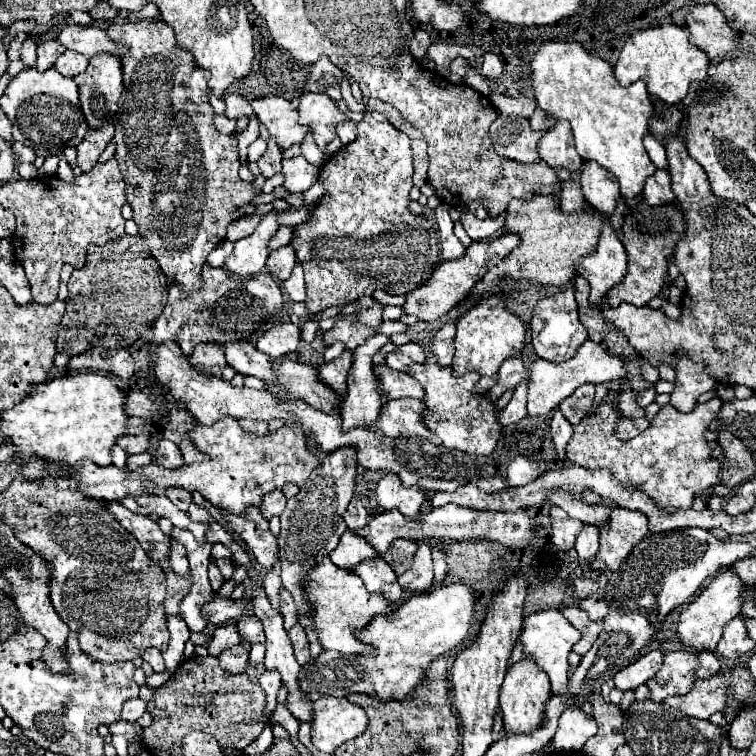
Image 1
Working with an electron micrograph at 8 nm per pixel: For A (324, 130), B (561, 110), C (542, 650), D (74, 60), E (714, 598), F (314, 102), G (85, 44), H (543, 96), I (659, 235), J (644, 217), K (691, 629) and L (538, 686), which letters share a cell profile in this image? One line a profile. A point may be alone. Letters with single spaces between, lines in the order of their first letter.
A F
B H
C
D
E K
G
I J
L

